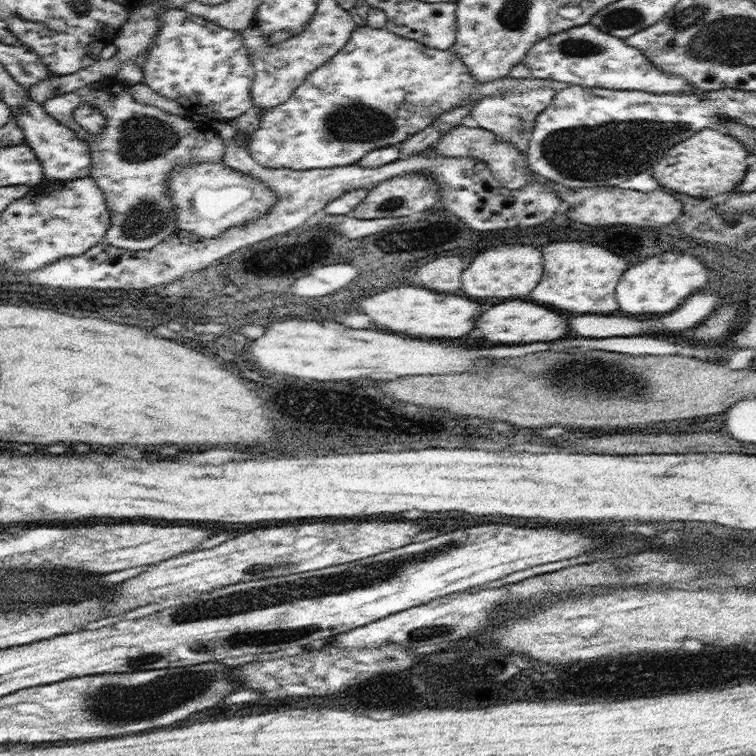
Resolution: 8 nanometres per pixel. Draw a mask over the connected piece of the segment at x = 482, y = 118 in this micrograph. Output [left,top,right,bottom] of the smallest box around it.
[469,87,556,154]

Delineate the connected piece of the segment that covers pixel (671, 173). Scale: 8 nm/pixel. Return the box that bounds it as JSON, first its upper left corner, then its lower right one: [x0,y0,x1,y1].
[652,128,751,200]

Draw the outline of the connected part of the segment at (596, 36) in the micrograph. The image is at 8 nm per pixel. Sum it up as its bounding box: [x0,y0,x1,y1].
[523,22,705,95]

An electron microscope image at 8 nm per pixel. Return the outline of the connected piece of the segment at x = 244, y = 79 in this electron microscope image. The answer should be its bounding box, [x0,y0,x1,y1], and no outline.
[143,6,256,126]

